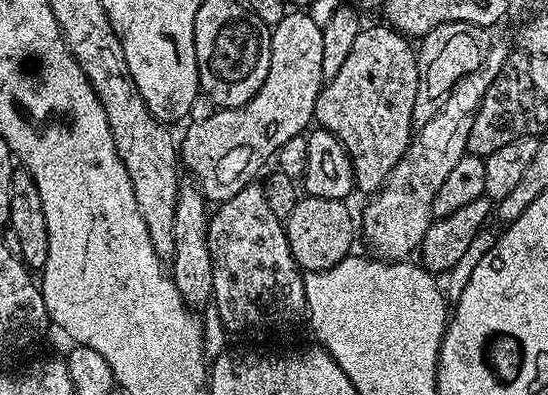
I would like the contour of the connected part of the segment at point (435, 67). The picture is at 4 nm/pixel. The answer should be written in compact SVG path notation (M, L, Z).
M444 23L421 38L418 55L418 94L414 108L414 123L420 127L432 119L432 115L442 107L442 102L454 92L454 87L462 76L476 71L485 59L492 41L487 30L472 23Z

